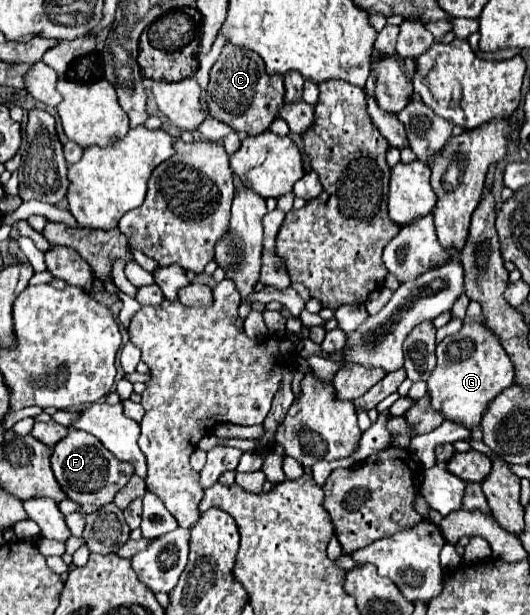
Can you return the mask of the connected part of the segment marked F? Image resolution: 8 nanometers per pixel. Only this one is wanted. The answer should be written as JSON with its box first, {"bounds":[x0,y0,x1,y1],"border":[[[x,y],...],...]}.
{"bounds":[52,430,134,514],"border":[[[70,430],[68,436],[54,446],[52,472],[64,494],[80,506],[80,512],[92,514],[114,500],[114,496],[126,486],[126,482],[134,474],[134,466],[130,466],[130,462],[114,458],[92,434]]]}

